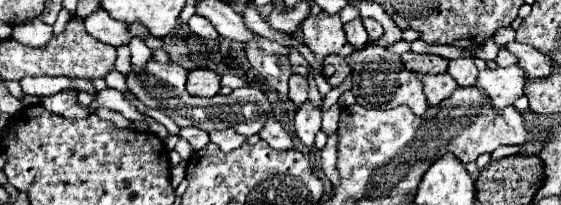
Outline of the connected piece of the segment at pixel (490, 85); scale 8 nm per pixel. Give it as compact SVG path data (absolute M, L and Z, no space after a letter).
M508 66L508 68L486 68L478 72L476 88L486 92L486 96L492 100L496 108L506 108L514 104L518 96L522 96L526 76L520 68Z

